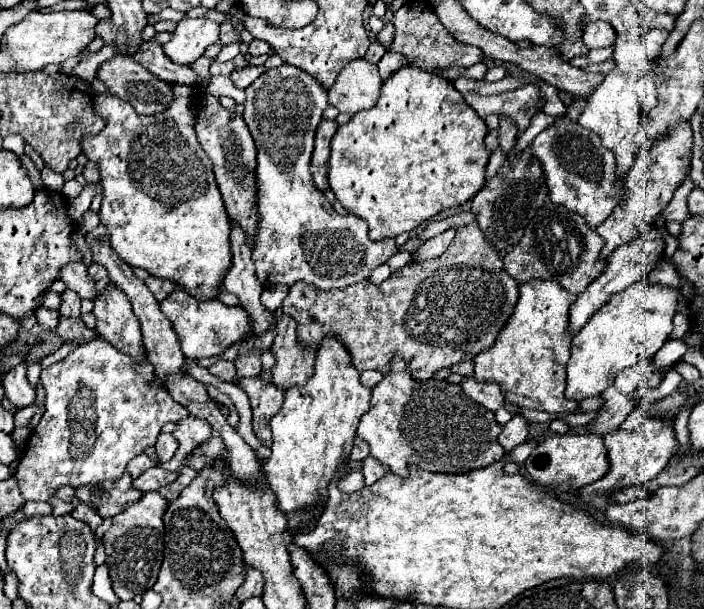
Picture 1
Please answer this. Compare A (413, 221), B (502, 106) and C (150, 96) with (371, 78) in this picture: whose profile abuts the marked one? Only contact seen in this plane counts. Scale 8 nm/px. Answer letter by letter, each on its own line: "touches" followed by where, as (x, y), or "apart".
A: touches (375, 103)
B: apart
C: apart

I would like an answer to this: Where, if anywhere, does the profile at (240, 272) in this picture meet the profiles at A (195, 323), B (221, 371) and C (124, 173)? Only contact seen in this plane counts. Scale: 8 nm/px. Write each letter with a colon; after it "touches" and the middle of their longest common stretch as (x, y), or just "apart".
A: touches (244, 310)
B: apart
C: touches (231, 255)

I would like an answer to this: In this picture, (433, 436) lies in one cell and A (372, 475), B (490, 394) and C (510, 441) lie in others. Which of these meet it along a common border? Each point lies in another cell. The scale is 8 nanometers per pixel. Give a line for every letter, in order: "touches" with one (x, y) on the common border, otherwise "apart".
A: touches (381, 462)
B: touches (474, 400)
C: touches (499, 443)

